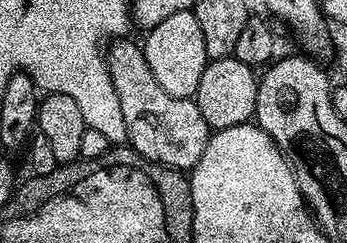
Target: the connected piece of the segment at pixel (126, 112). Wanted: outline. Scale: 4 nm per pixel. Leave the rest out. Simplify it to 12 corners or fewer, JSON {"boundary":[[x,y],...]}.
{"boundary":[[131,38],[105,55],[129,147],[194,168],[212,134]]}

